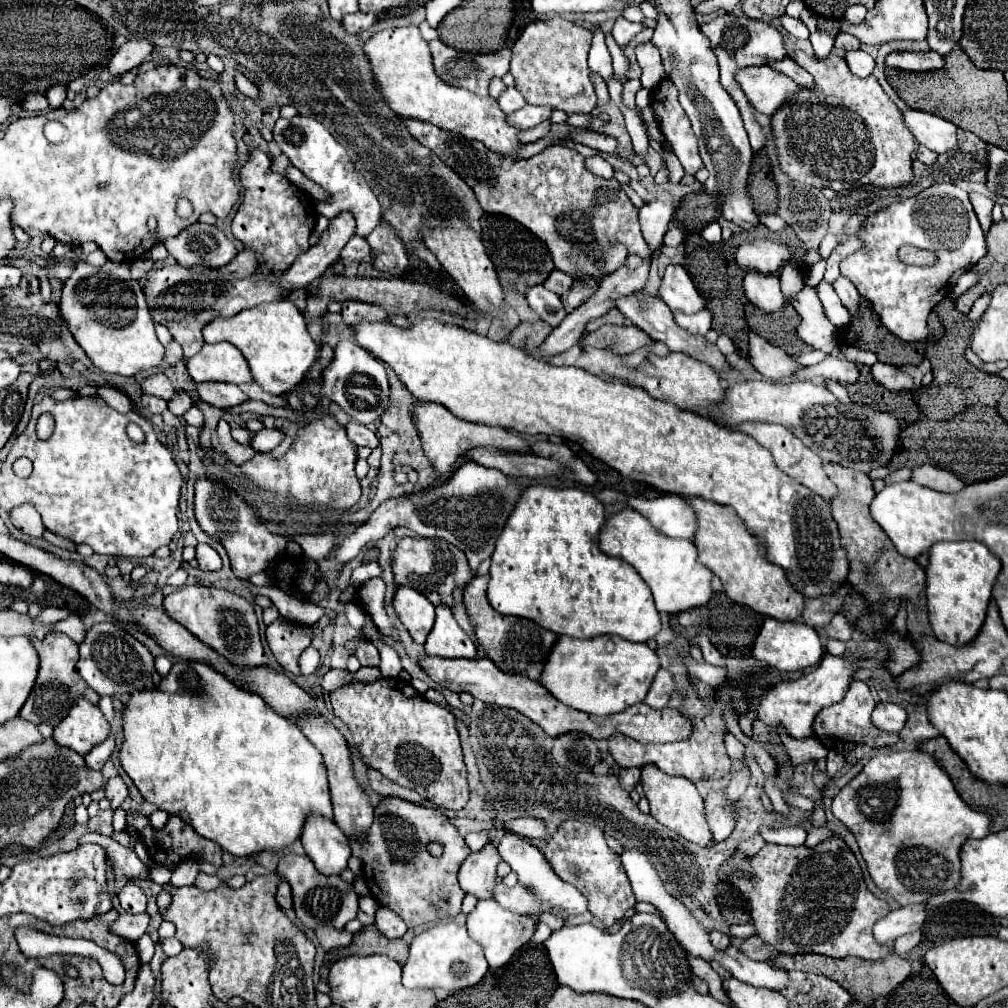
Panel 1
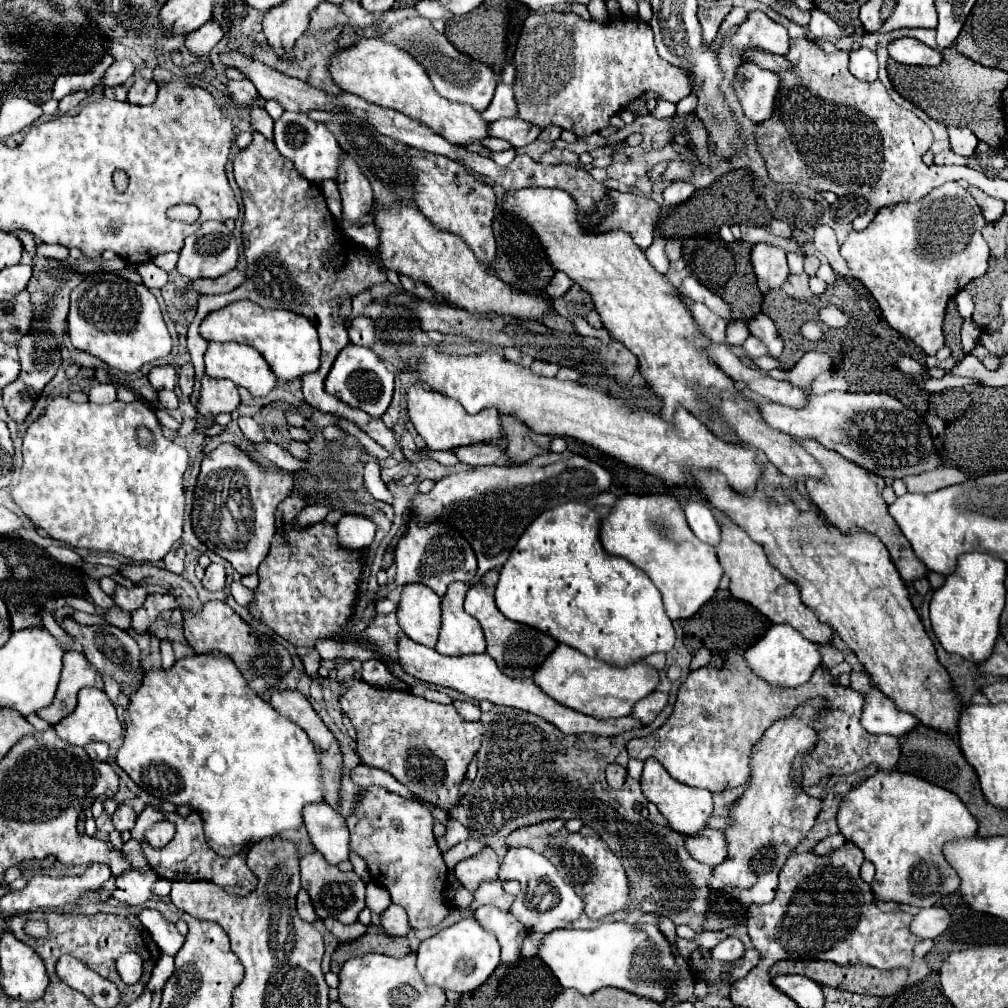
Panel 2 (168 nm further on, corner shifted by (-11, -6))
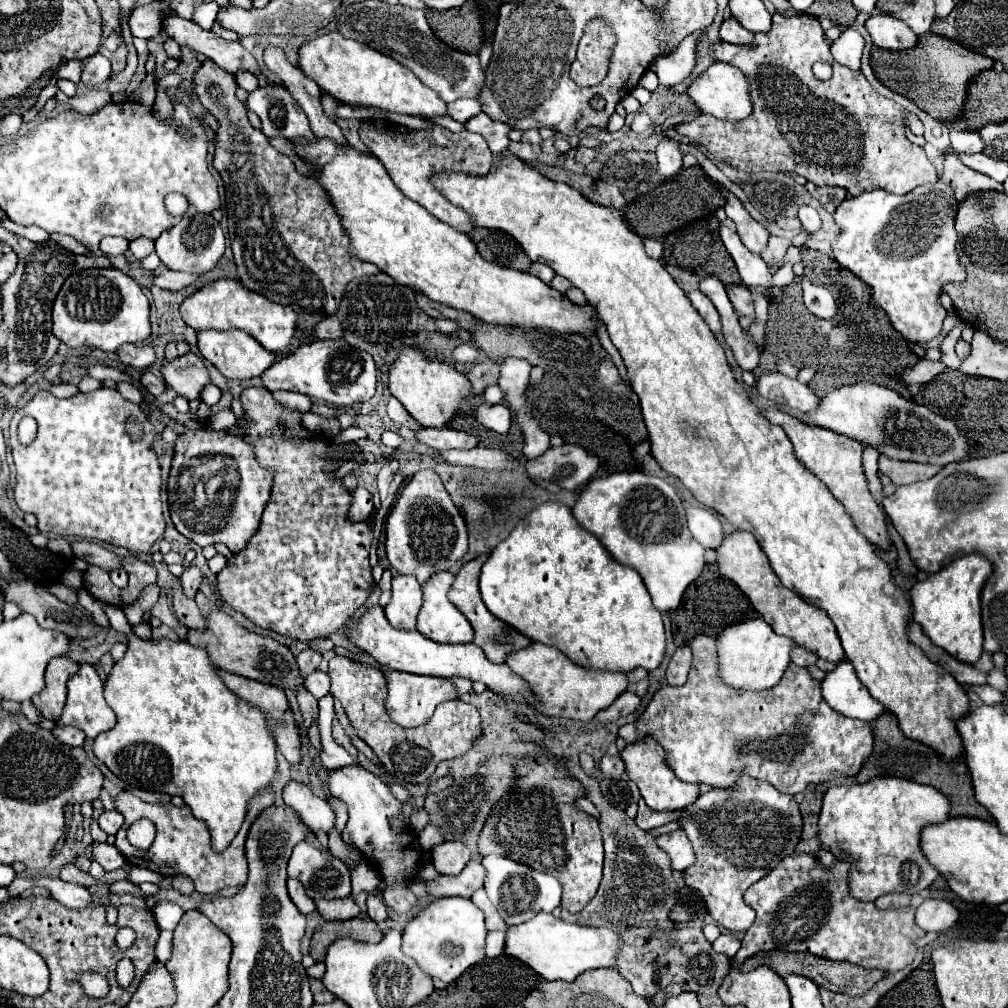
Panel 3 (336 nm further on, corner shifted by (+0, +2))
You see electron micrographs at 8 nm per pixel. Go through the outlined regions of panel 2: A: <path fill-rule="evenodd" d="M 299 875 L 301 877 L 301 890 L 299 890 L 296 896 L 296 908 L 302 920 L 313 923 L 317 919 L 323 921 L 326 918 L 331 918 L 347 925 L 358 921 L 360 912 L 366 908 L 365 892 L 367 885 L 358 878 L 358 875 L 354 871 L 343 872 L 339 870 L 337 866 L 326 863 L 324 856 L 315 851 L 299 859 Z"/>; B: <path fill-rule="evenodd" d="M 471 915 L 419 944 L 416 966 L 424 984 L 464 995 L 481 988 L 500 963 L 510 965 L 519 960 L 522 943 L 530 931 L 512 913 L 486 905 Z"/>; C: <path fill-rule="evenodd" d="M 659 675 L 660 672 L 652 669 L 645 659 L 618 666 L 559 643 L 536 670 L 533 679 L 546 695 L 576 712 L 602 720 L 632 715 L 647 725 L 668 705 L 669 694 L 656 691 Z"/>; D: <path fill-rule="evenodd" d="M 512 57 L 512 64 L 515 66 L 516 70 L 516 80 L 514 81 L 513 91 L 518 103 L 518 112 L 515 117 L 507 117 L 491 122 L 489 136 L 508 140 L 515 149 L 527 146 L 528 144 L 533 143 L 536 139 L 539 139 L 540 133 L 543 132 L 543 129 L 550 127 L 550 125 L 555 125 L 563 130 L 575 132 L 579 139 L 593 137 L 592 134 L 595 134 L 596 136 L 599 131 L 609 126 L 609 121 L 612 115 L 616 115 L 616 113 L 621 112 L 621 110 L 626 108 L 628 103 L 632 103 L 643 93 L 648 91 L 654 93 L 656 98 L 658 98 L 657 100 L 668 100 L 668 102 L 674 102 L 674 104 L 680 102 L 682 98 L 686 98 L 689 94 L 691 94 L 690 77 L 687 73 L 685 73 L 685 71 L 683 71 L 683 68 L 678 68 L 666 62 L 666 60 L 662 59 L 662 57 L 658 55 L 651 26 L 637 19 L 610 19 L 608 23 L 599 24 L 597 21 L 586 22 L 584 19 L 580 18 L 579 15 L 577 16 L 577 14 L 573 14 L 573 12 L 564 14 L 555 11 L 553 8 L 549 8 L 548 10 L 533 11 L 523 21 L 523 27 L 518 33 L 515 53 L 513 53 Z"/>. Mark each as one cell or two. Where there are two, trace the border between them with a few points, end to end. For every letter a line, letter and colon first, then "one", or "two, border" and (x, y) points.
A: two, border (301, 889), (309, 896), (313, 912), (317, 918)
B: two, border (472, 915), (495, 938), (499, 945), (501, 962)
C: two, border (655, 691), (640, 699), (632, 708), (632, 714)
D: two, border (517, 115), (530, 122), (543, 128)

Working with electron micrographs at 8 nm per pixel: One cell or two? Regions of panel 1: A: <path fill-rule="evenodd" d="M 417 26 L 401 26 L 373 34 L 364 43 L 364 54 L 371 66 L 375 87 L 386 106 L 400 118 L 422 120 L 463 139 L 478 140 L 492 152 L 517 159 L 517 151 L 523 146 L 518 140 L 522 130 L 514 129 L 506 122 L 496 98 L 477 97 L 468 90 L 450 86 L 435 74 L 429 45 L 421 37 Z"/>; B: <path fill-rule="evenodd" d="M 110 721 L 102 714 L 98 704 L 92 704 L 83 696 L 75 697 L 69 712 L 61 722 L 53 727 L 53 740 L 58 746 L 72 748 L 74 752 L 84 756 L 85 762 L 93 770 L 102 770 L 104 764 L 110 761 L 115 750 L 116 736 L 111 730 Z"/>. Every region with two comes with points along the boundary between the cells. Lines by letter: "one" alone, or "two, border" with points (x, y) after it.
A: one
B: two, border (111, 731), (102, 741), (94, 745), (84, 757)

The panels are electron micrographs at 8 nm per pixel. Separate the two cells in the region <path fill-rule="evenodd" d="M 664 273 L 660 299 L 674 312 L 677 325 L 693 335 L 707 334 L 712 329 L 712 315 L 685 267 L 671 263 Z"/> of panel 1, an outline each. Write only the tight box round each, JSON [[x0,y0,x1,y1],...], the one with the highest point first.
[[659,263,706,314],[674,307,712,335]]

